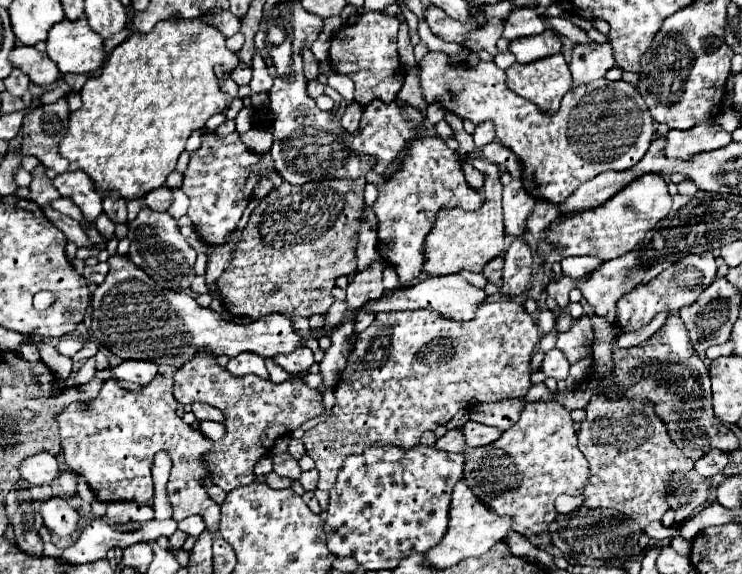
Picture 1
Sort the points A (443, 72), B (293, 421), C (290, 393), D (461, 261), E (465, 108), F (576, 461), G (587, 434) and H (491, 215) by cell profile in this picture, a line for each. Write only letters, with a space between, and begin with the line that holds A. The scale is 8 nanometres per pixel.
A E
B C
D H
F
G

